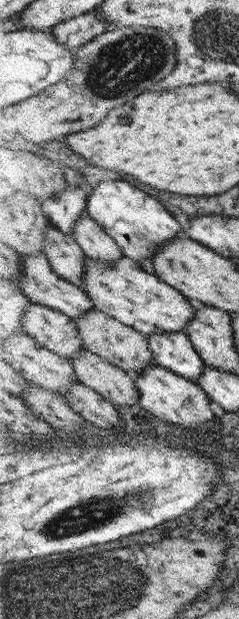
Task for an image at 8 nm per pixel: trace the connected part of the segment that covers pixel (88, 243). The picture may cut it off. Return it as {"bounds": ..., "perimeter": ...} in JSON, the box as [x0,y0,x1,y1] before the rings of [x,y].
{"bounds":[74,214,125,261],"perimeter":[[[89,214],[77,221],[74,236],[84,248],[87,257],[100,261],[117,261],[125,257],[125,251],[106,228]]]}

